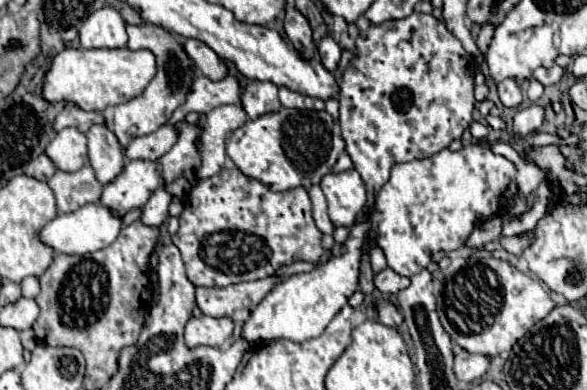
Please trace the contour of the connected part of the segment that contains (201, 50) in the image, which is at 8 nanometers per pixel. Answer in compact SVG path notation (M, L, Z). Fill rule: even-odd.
M186 39L184 47L188 51L188 55L194 59L196 67L210 79L210 81L222 81L228 75L228 67L224 65L224 61L204 43L196 41L196 39Z

